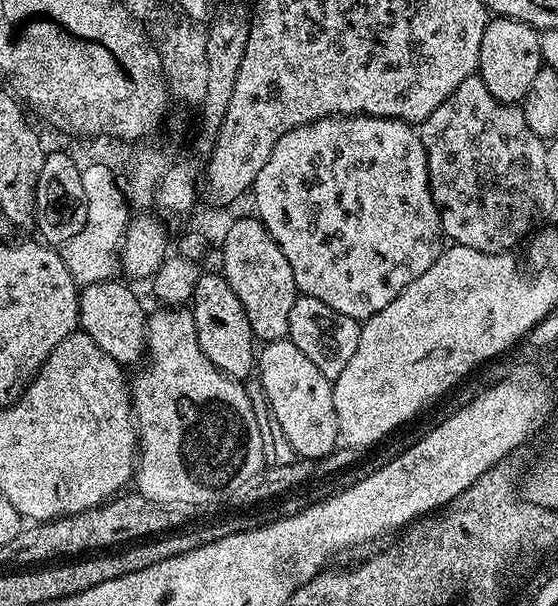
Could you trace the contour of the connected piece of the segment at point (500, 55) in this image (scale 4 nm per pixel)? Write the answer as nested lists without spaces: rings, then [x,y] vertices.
[[[494,17],[484,29],[484,41],[480,41],[480,61],[476,75],[482,79],[496,101],[505,104],[521,104],[523,97],[532,89],[536,73],[542,62],[542,37],[535,28],[515,19]]]

